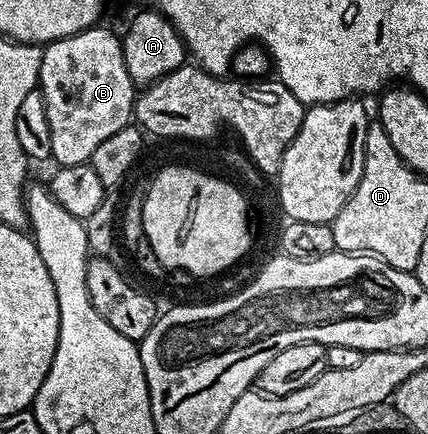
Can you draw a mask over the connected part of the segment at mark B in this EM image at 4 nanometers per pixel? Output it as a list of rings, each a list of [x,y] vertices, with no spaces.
[[[103,27],[87,28],[43,48],[37,91],[45,98],[45,114],[49,117],[49,135],[53,145],[51,160],[61,168],[88,163],[93,150],[97,150],[105,138],[128,127],[133,120],[137,85],[129,78],[129,70],[125,70],[122,39]]]

